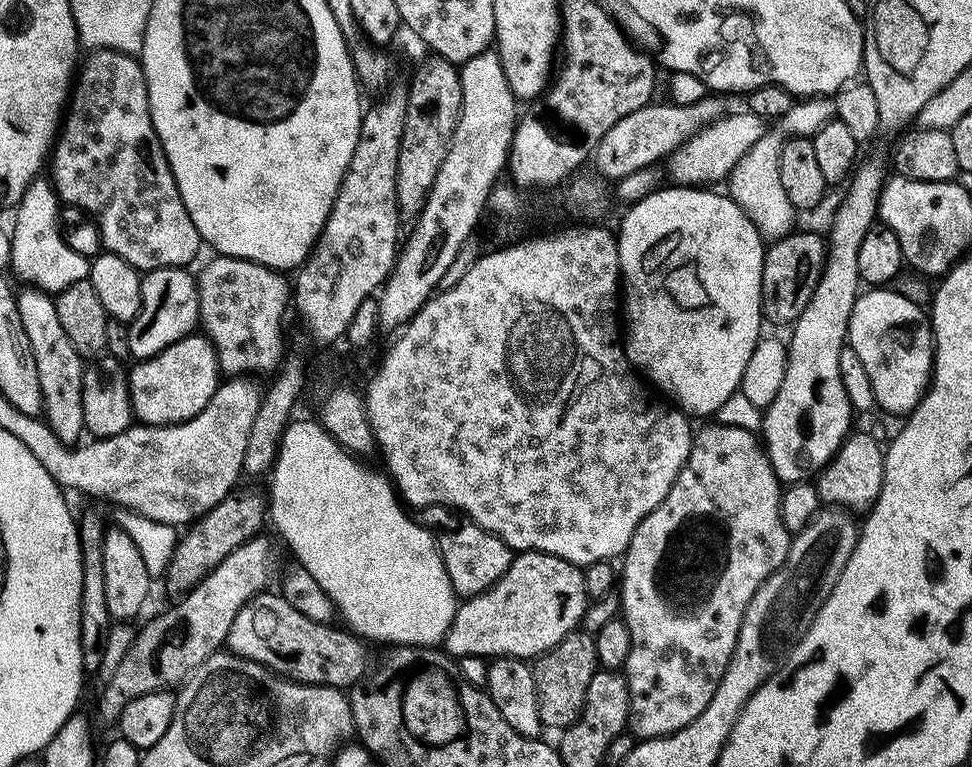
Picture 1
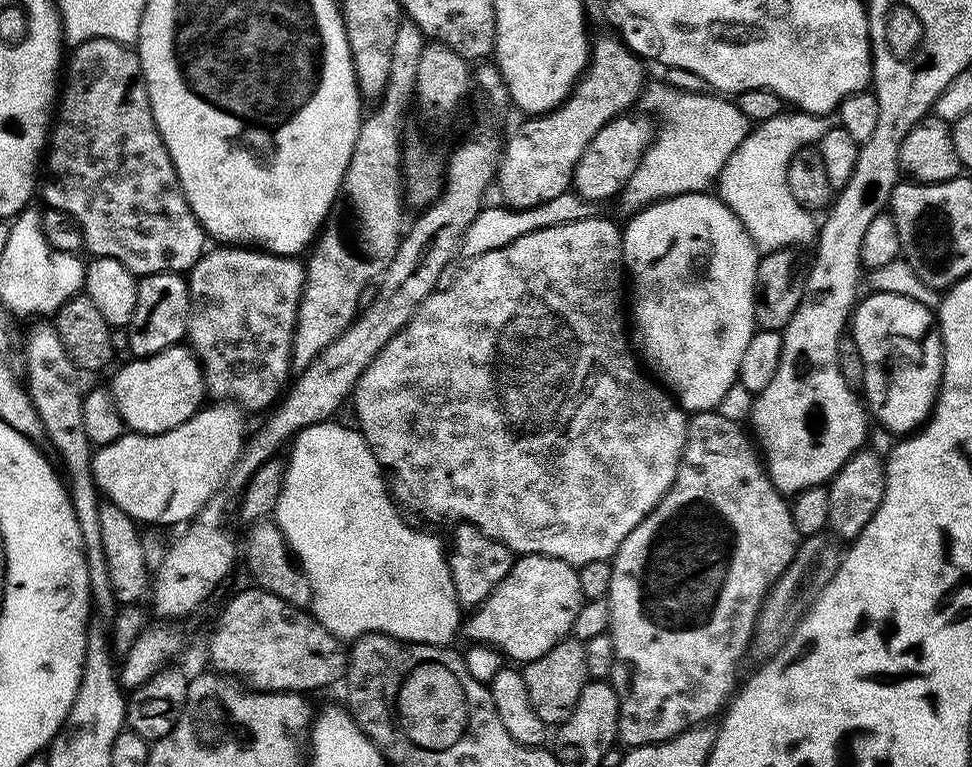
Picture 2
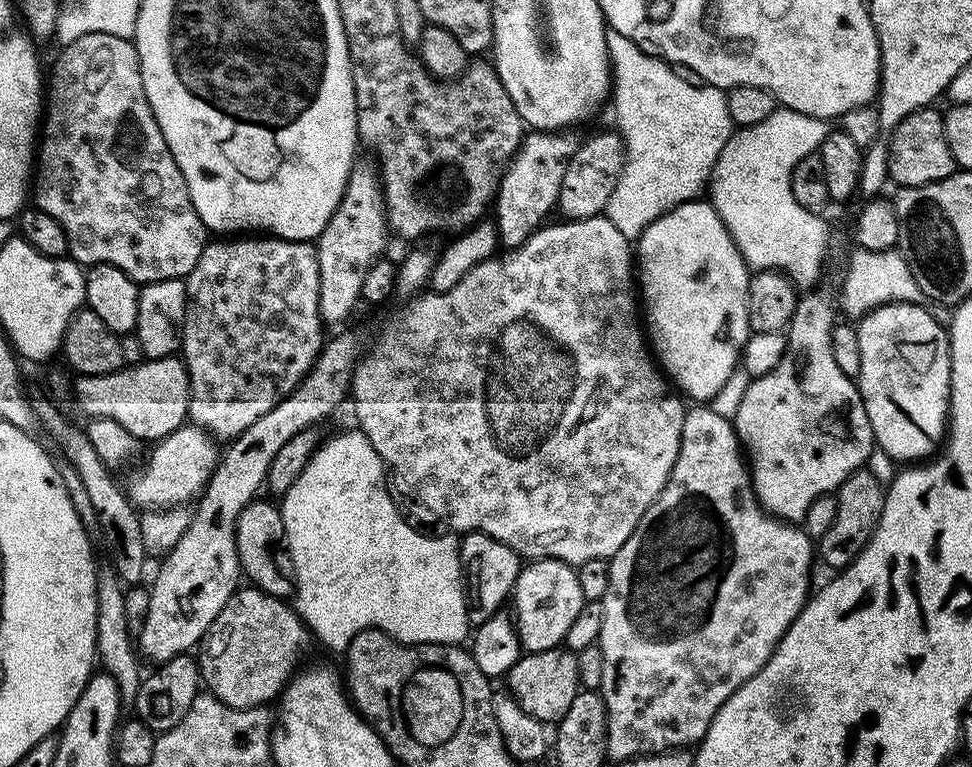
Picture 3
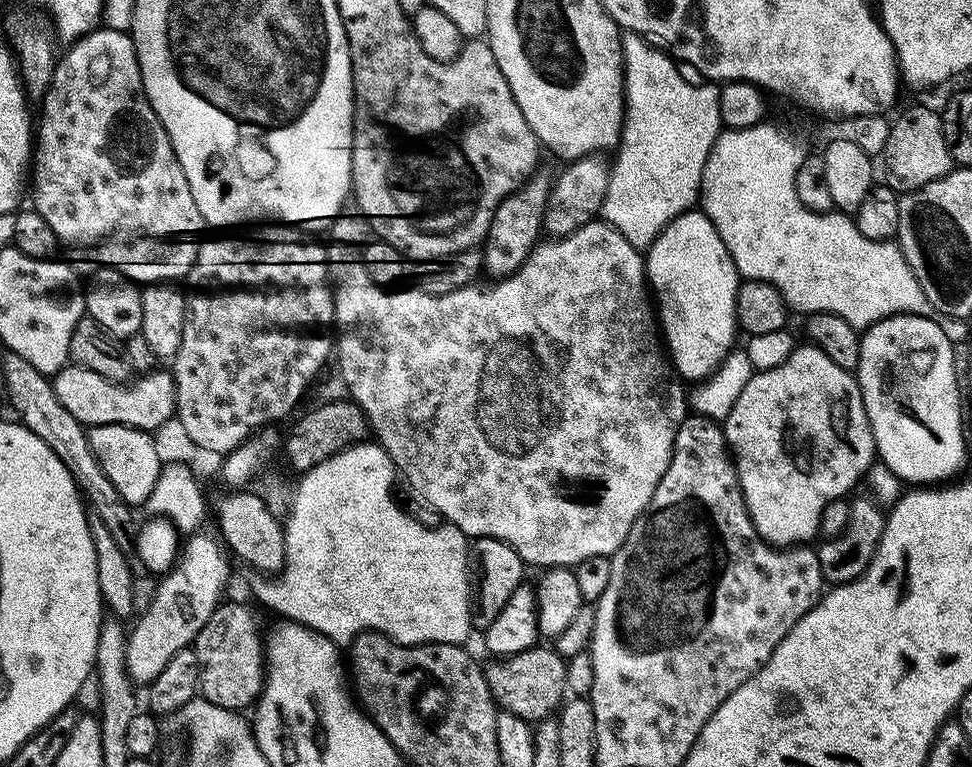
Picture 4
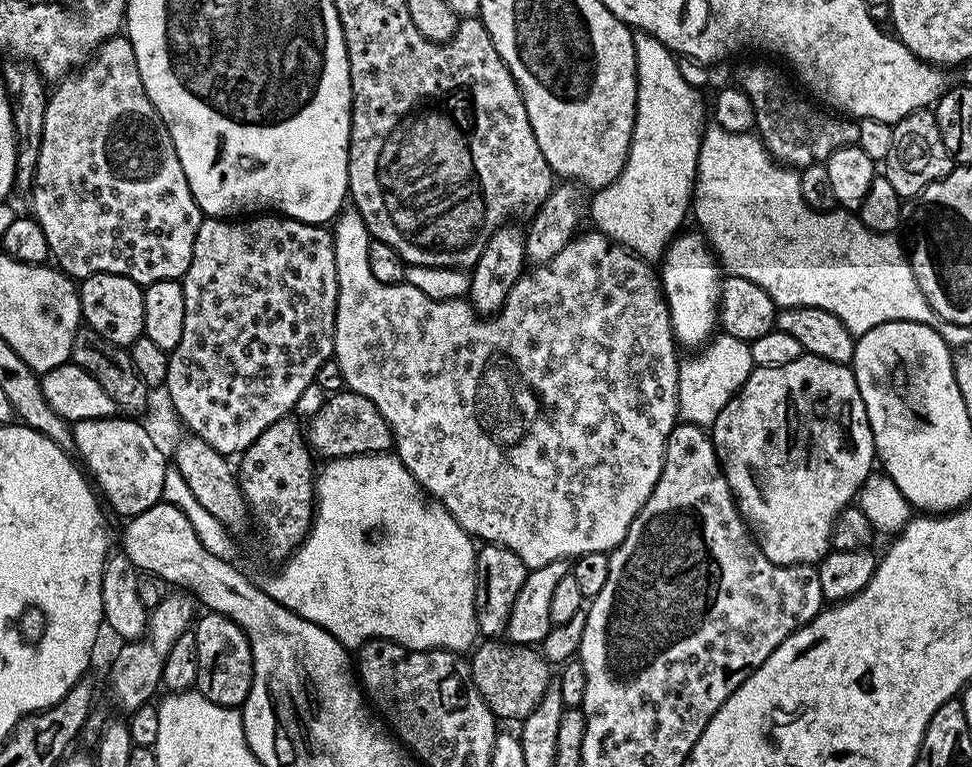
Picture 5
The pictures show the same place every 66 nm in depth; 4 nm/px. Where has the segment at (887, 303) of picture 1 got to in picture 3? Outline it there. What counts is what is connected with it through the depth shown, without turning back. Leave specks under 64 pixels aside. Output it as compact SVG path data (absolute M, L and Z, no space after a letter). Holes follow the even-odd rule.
M884 304L863 317L856 328L858 350L862 350L858 377L860 397L870 418L875 443L896 462L927 461L941 447L948 426L952 351L948 345L947 327L943 323L940 325L926 309L924 304Z

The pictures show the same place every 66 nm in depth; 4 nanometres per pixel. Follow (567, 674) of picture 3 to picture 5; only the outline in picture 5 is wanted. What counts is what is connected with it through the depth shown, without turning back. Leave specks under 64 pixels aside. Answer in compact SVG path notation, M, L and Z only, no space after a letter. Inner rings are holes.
M488 638L477 643L471 653L470 663L472 681L478 694L482 694L486 706L490 706L500 722L523 722L530 710L534 710L534 706L542 702L542 694L546 694L554 680L553 665L549 664L543 651L526 644L505 642L500 638Z

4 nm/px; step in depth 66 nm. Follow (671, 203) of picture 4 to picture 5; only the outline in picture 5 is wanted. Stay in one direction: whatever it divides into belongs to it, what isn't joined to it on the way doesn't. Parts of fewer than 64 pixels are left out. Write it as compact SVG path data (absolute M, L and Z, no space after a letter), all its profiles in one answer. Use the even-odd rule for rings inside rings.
M639 30L633 31L634 38L634 54L636 55L636 121L634 122L634 130L632 131L632 141L630 142L630 150L626 158L626 166L622 170L622 174L618 174L618 178L614 178L614 182L607 184L605 188L599 189L595 193L596 196L590 200L590 208L592 204L592 220L597 229L603 232L608 239L613 240L615 244L621 244L628 251L641 256L643 260L656 262L663 257L664 252L668 249L668 245L672 243L674 237L685 227L684 215L687 217L690 212L692 202L692 189L696 186L696 167L698 166L698 150L700 149L700 139L704 136L706 127L706 100L700 97L700 92L680 73L677 57L668 51L668 47L662 42L658 42L653 36L649 36L647 32Z

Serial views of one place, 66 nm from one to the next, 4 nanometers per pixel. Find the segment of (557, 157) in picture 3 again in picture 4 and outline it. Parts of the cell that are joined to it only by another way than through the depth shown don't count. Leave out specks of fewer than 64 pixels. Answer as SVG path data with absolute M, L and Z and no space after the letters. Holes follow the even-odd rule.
M536 174L525 180L515 192L511 192L502 201L498 210L494 210L490 230L482 245L482 268L485 273L492 275L489 277L503 278L517 272L541 239L543 212L546 210L552 180L540 175Z

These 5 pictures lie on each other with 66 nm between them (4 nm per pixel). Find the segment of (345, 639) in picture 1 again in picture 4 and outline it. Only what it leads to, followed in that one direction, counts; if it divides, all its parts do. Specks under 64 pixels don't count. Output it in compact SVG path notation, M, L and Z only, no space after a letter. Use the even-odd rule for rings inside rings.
M221 603L196 635L194 647L200 671L198 692L203 699L214 706L233 710L244 710L247 704L248 707L255 705L264 689L266 661L262 628L260 632L255 614L246 605Z

